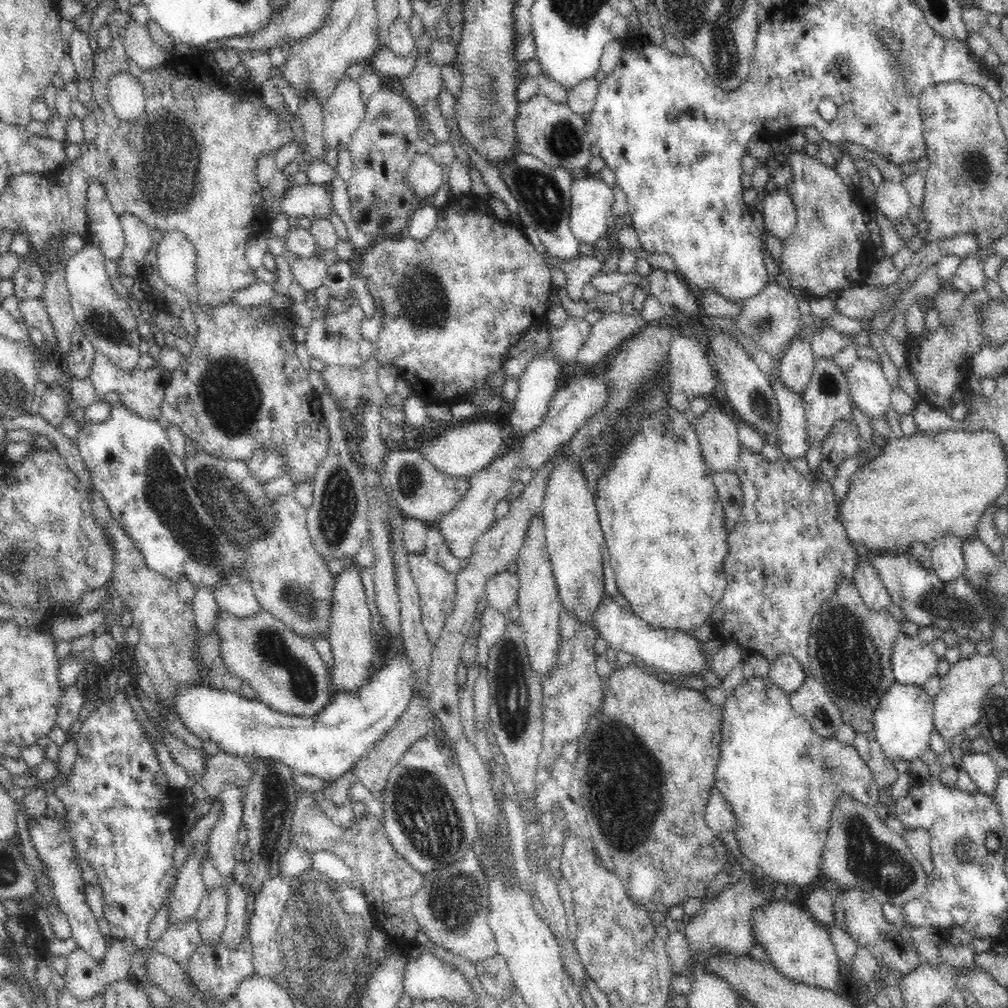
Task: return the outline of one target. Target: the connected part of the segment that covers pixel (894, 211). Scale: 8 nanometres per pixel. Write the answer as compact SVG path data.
M884 179L875 187L876 193L873 202L881 214L893 224L907 216L911 208L911 199L901 182L892 182Z

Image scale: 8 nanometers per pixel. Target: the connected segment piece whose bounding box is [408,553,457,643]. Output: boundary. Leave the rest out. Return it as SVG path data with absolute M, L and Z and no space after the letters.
M408 553L408 565L418 586L421 621L435 643L452 612L457 595L457 576L438 566L425 554Z

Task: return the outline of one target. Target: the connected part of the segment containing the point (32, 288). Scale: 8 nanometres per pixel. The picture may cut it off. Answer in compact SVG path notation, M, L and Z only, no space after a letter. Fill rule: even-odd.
M30 251L28 254L18 257L20 257L20 264L9 275L13 282L13 299L18 302L33 298L40 299L42 288L44 288L44 275L36 264L38 255L34 251Z

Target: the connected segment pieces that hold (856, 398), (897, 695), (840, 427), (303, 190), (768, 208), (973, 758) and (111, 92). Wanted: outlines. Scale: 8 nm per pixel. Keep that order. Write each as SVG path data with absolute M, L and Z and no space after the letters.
M859 358L845 373L852 402L870 420L884 418L891 406L893 388L882 367L882 363Z
M894 683L888 687L873 712L872 741L880 747L886 758L897 760L914 760L929 748L930 735L935 728L933 695L924 691L923 687Z
M840 420L832 426L821 446L824 460L822 460L820 473L826 481L832 483L837 473L837 466L847 458L858 454L859 437L855 420L852 422Z
M310 182L304 185L294 184L280 202L280 212L297 220L305 216L312 221L329 219L332 208L332 196L328 194L326 186Z
M778 188L766 193L758 218L764 233L778 236L781 243L786 240L793 233L797 223L796 209L788 191Z
M964 752L962 768L968 772L978 790L986 794L995 794L996 774L999 768L988 753Z
M130 73L112 75L107 84L107 98L120 120L136 120L146 110L148 90Z

